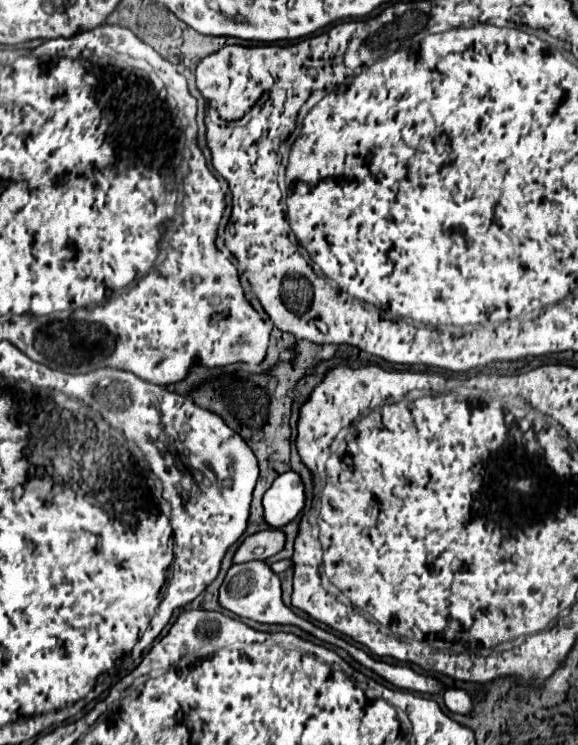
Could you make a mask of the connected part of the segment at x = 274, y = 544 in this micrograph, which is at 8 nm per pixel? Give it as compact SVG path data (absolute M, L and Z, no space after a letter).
M263 530L253 536L247 536L233 556L233 564L243 564L251 560L267 560L277 554L285 544L285 534L281 530Z

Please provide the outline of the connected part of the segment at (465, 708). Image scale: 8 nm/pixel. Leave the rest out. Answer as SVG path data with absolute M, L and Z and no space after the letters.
M447 688L445 690L445 706L449 708L449 712L455 712L455 714L463 714L463 716L471 716L473 714L473 698L461 690L461 688Z

